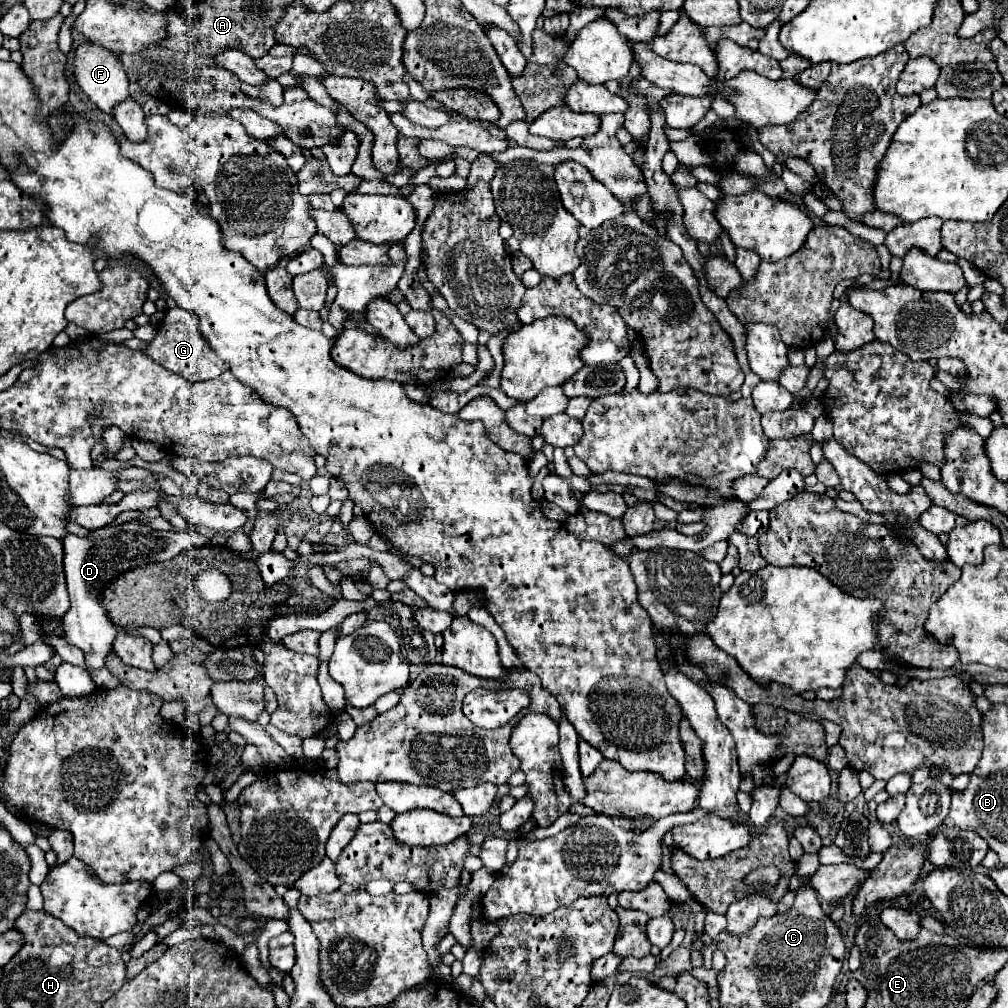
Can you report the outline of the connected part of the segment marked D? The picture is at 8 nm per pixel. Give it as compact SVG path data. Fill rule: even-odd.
M129 521L123 525L109 523L107 527L93 529L89 535L79 537L67 533L63 539L65 547L65 577L67 577L67 591L71 599L71 609L63 617L63 639L69 645L75 645L85 651L87 667L99 669L105 665L105 657L111 651L113 639L117 635L117 625L109 619L103 607L103 591L105 587L117 579L119 575L127 573L129 569L169 561L179 555L183 549L189 547L203 547L209 543L209 537L191 531L155 531L151 525Z

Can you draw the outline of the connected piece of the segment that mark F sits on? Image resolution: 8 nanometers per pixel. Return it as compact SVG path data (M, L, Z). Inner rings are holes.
M83 43L77 47L75 51L75 77L79 87L87 93L87 97L103 111L103 113L113 113L113 109L127 101L129 95L129 79L121 67L121 63L117 61L115 53L95 45L95 43Z

